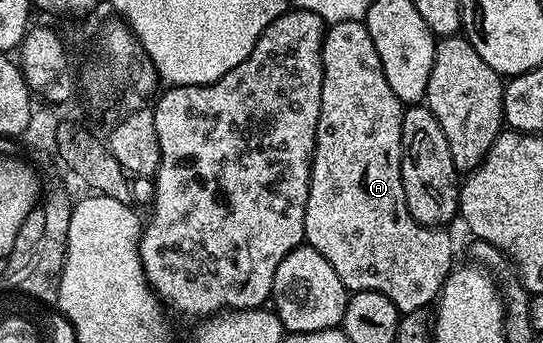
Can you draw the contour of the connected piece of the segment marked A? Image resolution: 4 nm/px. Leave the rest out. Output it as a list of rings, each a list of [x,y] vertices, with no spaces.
[[[363,20],[338,22],[331,25],[324,33],[322,42],[322,106],[318,114],[316,127],[316,148],[312,151],[312,179],[308,181],[308,201],[304,207],[304,238],[307,247],[318,250],[330,266],[334,266],[334,274],[342,278],[344,287],[349,293],[354,292],[381,292],[403,314],[413,312],[419,308],[428,308],[439,297],[444,283],[448,281],[453,271],[452,240],[447,231],[423,228],[410,214],[406,206],[406,194],[402,190],[402,170],[400,169],[400,147],[402,146],[402,118],[405,109],[399,98],[390,90],[390,82],[386,82],[386,74],[382,70],[382,58],[378,58],[378,50],[374,46],[374,38],[370,38],[370,30]]]

